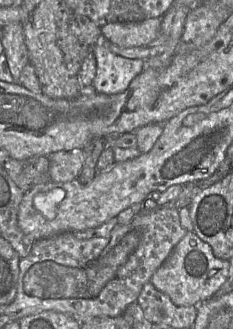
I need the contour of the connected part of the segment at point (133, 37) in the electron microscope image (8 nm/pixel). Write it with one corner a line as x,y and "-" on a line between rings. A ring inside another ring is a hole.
161,18
138,22
113,22
101,27
104,40
119,47
137,47
155,40
161,33

